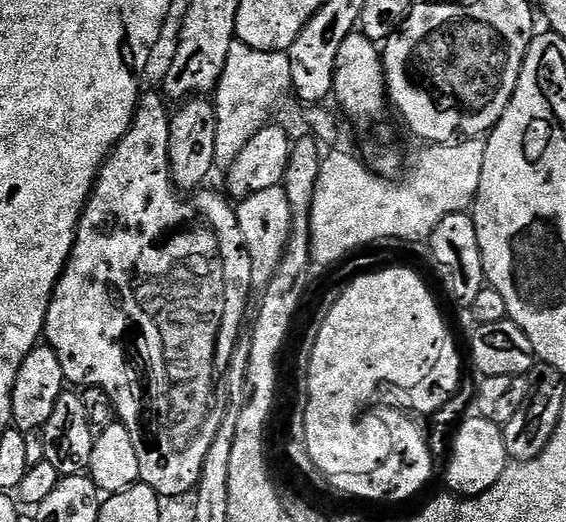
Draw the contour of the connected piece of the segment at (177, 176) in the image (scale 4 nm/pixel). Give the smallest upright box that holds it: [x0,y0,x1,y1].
[168,97,218,193]

